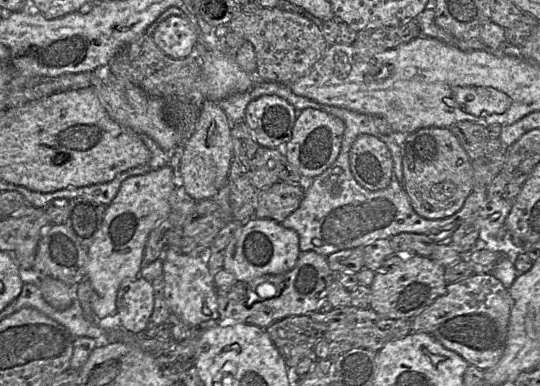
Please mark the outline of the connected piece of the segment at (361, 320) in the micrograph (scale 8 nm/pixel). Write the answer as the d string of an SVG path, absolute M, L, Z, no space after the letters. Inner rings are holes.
M353 306L333 308L328 313L315 311L305 315L286 317L265 330L289 369L294 369L320 341L346 341L354 347L378 352L387 342L404 338L412 332L411 320L388 319L380 316L371 308L360 309Z

